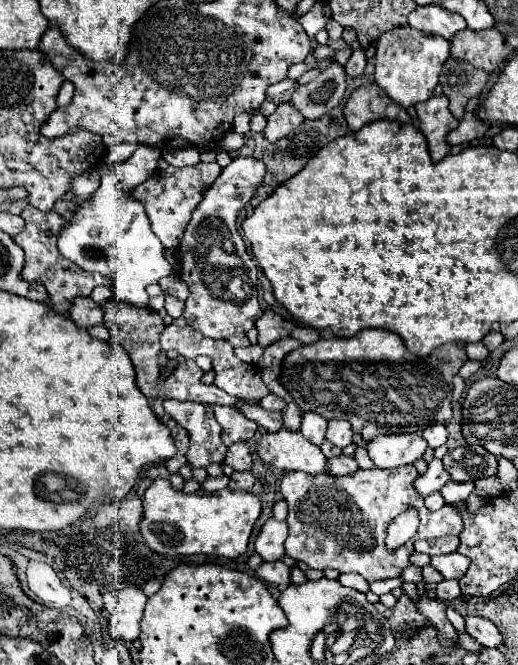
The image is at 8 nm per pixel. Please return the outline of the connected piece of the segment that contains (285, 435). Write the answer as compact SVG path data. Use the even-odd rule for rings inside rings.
M286 428L276 434L266 434L258 442L256 452L266 464L274 464L282 470L302 470L314 476L328 472L328 458L322 450L304 440L300 432L290 432Z

